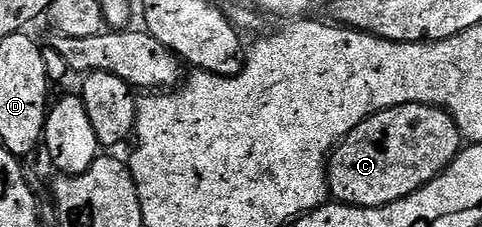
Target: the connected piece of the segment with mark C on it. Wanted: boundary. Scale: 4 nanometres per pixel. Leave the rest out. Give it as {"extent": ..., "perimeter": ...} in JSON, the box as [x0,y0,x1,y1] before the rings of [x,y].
{"extent":[327,103,463,209],"perimeter":[[[407,103],[372,113],[363,123],[354,127],[332,150],[327,161],[330,194],[342,205],[358,205],[374,209],[395,203],[422,189],[430,179],[442,173],[461,152],[463,138],[453,117],[444,108],[435,105]]]}

